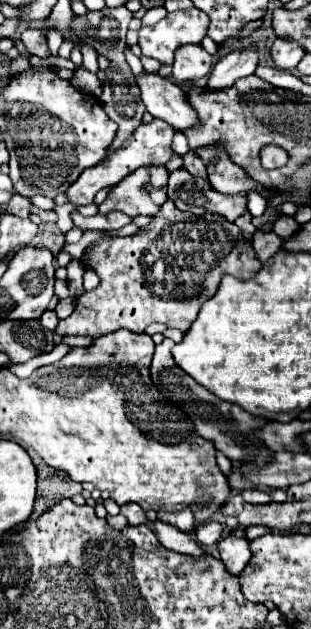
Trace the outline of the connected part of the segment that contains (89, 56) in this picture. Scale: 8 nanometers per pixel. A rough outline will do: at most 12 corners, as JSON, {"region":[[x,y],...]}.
{"region":[[82,46],[82,66],[98,72],[98,52],[92,46]]}

